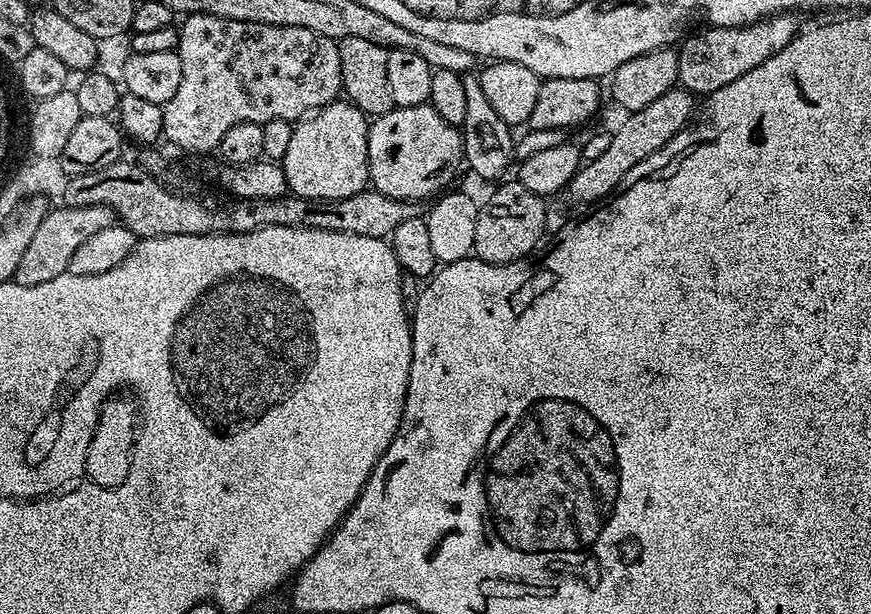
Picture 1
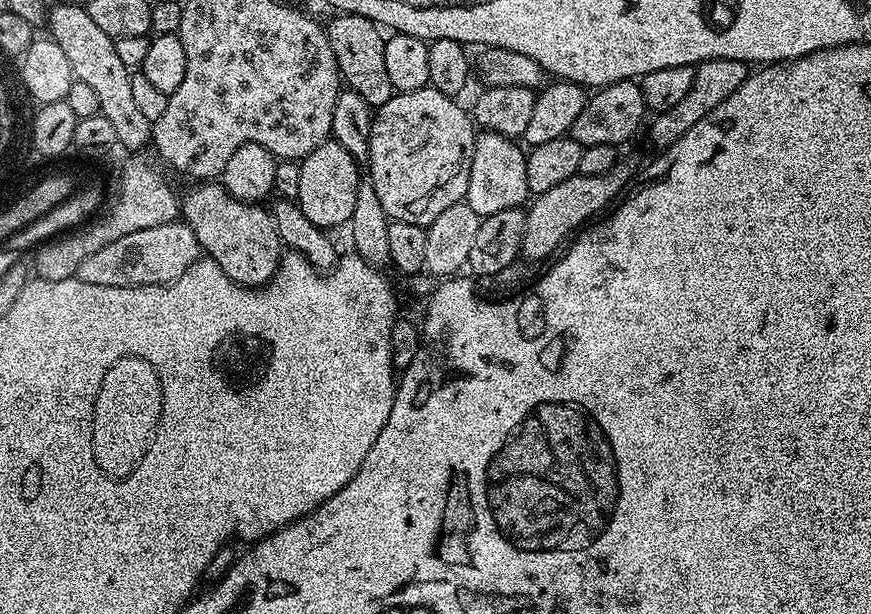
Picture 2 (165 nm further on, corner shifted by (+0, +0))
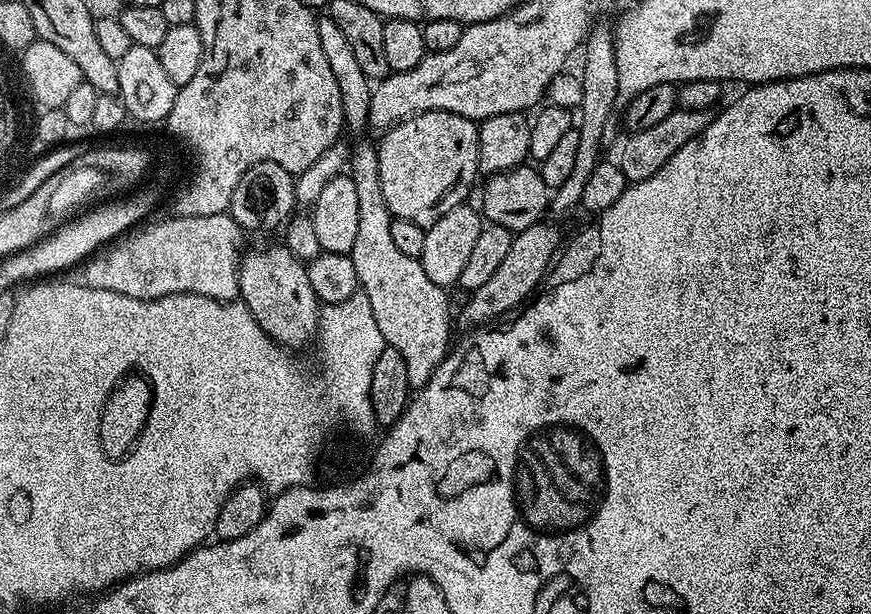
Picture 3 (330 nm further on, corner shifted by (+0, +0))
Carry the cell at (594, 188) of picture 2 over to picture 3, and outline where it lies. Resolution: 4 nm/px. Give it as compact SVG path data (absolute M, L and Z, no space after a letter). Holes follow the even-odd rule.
M548 223L535 224L513 235L510 251L507 252L506 259L498 265L498 270L483 286L478 286L478 290L471 292L461 312L459 309L459 327L461 324L464 330L476 330L481 326L491 325L515 313L543 285L545 276L562 248L559 230Z

